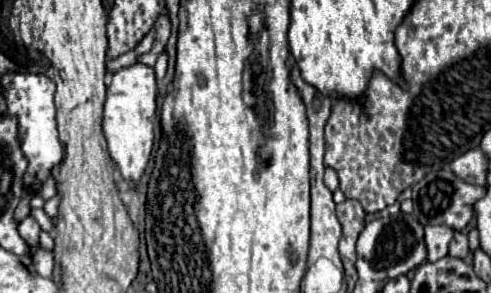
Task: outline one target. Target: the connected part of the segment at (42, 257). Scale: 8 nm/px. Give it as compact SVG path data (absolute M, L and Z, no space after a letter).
M38 249L34 255L32 255L32 263L38 271L38 275L42 277L52 277L52 267L54 267L54 257L50 251L44 251L44 249Z

